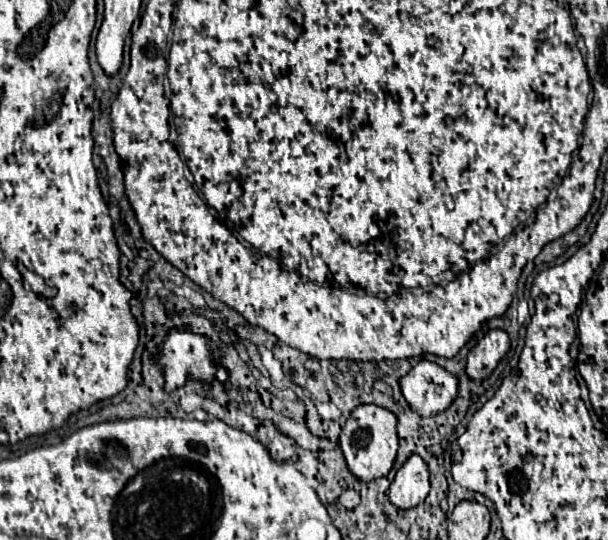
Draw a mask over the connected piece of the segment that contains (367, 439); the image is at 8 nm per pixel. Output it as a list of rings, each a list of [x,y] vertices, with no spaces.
[[[378,405],[356,407],[350,413],[350,417],[338,437],[338,445],[342,449],[342,455],[346,459],[350,473],[356,479],[368,483],[372,479],[388,475],[388,471],[392,469],[392,463],[394,463],[396,451],[398,451],[398,433],[396,433],[394,413],[390,413],[388,409],[378,407]]]

